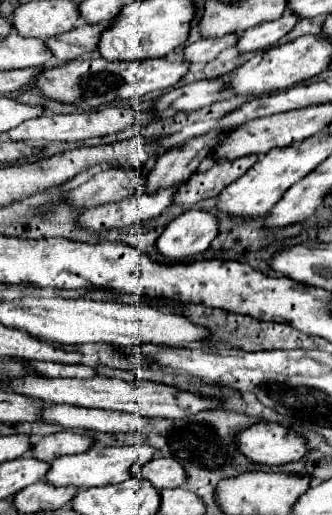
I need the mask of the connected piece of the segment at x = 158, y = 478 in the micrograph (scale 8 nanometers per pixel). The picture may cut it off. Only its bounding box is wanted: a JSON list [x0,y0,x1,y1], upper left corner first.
[133,458,187,490]

